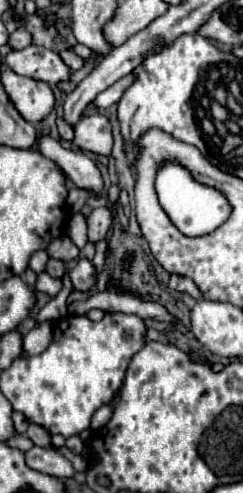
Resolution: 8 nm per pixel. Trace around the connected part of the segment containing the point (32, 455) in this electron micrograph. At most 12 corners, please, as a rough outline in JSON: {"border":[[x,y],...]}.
{"border":[[55,449],[25,453],[31,469],[53,477],[73,477],[75,469]]}

